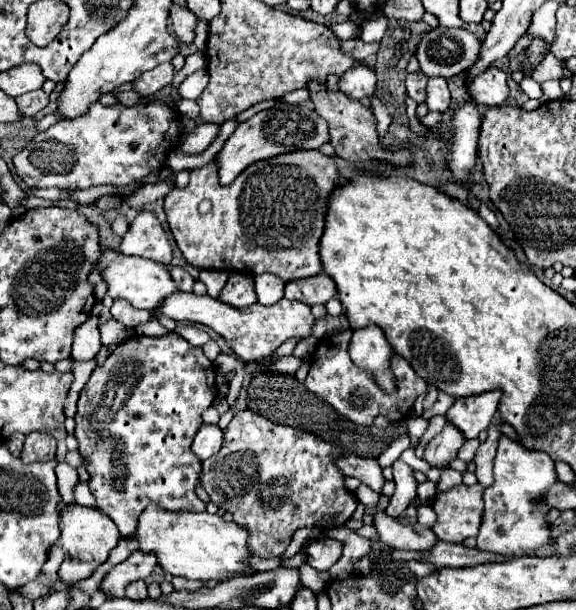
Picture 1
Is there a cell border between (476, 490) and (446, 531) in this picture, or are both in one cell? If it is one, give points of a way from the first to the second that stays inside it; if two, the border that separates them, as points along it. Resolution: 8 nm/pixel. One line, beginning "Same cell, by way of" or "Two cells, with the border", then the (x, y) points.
Same cell, by way of (456, 516)

